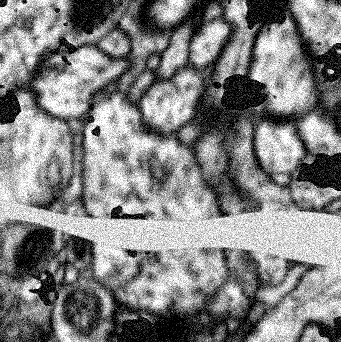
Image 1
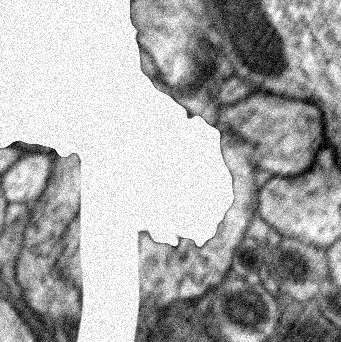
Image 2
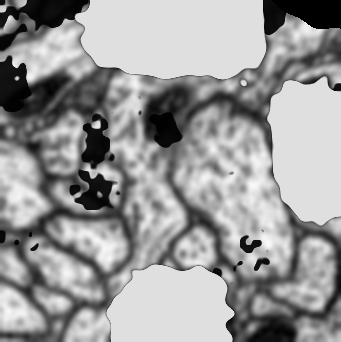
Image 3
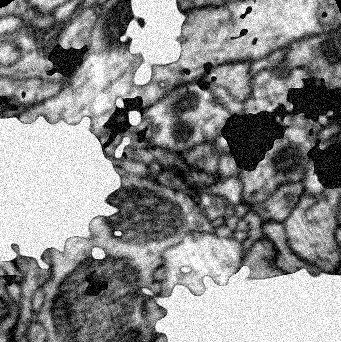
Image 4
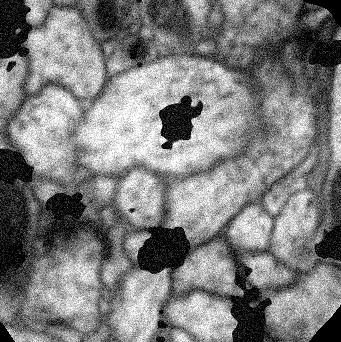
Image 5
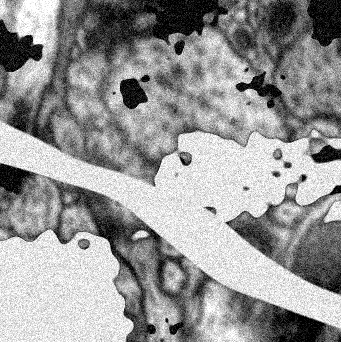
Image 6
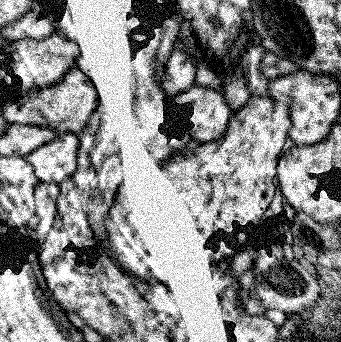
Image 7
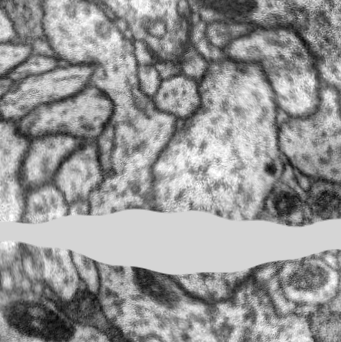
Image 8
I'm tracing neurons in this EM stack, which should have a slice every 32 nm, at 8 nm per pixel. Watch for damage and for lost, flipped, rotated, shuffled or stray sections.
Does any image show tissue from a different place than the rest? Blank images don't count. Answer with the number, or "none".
4

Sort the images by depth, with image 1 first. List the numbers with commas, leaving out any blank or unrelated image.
1, 6, 2, 5, 7, 8, 3

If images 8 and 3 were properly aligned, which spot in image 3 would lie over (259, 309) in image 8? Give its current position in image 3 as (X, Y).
(266, 74)

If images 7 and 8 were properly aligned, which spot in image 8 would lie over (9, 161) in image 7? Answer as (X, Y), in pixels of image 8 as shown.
(37, 196)

